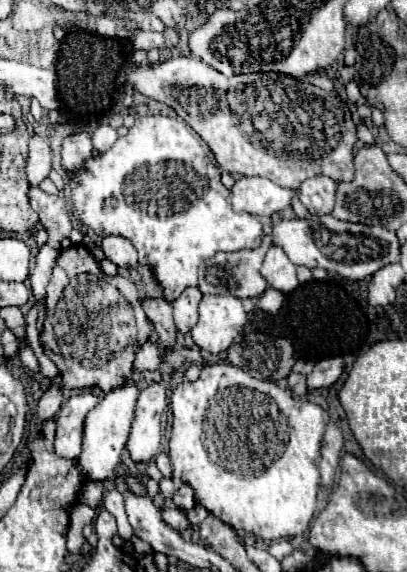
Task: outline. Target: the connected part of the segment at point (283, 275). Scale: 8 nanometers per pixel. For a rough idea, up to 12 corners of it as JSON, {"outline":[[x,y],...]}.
{"outline":[[270,247],[260,269],[270,287],[298,287],[296,265],[280,247]]}

